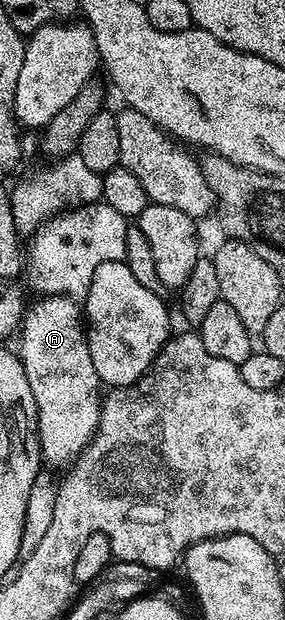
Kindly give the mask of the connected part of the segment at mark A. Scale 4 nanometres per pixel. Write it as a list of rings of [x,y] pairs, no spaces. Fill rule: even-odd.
[[[66,294],[47,296],[37,299],[37,304],[27,305],[22,323],[18,329],[20,348],[18,355],[24,367],[26,382],[30,384],[30,394],[36,403],[36,431],[40,442],[40,455],[43,463],[52,468],[67,469],[80,452],[92,441],[96,432],[100,405],[102,403],[102,385],[90,362],[90,350],[85,325],[82,323],[82,308]]]

